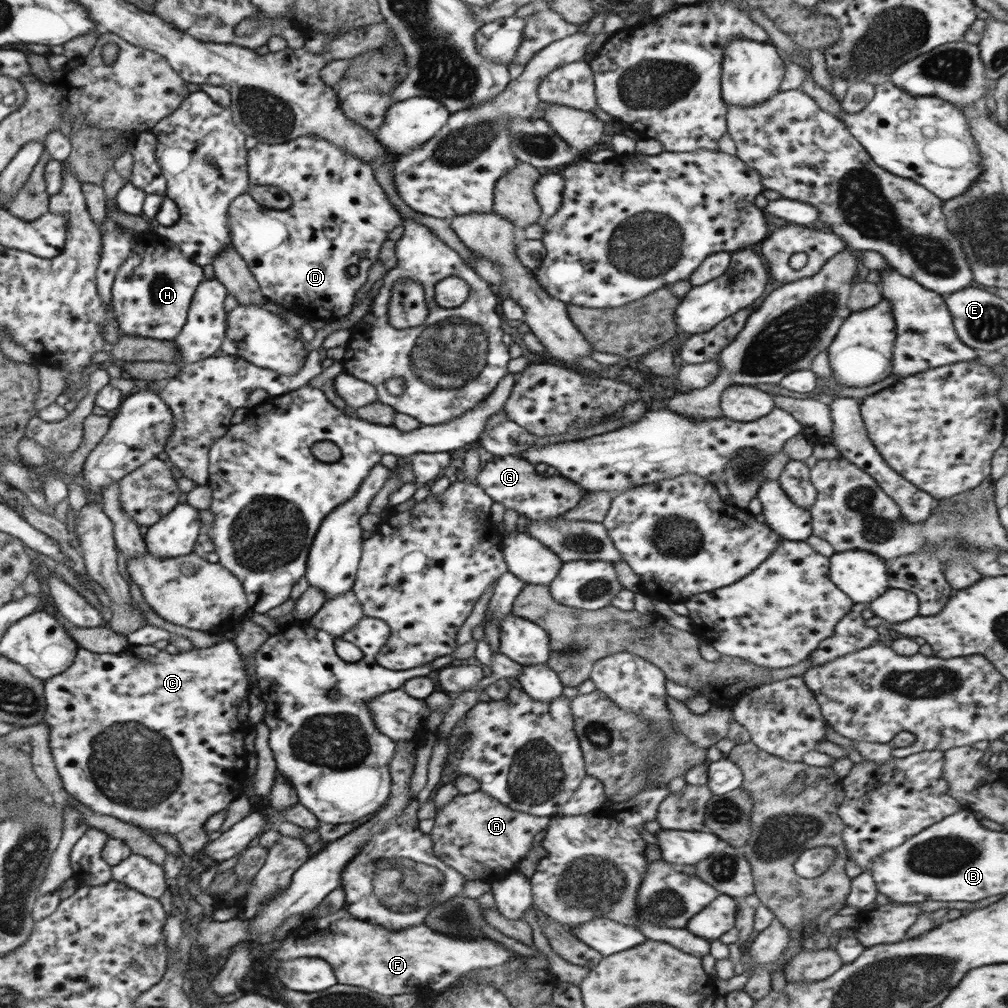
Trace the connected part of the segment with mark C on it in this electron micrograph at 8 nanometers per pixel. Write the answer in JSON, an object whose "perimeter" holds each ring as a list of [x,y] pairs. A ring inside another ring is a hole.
{"perimeter":[[[222,641],[207,648],[196,648],[179,654],[169,654],[165,649],[153,645],[128,645],[120,653],[98,654],[80,648],[74,664],[56,677],[46,682],[46,724],[50,727],[50,750],[58,774],[64,784],[64,790],[74,799],[90,808],[91,811],[118,817],[118,820],[136,825],[144,832],[158,831],[171,834],[181,845],[181,850],[188,856],[194,856],[209,844],[208,832],[203,829],[204,823],[221,810],[225,810],[232,800],[244,794],[247,776],[249,752],[245,749],[244,740],[248,727],[238,720],[238,703],[248,698],[250,681],[246,665],[241,660],[239,650],[233,641]]]}

